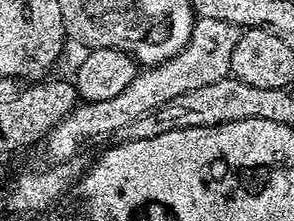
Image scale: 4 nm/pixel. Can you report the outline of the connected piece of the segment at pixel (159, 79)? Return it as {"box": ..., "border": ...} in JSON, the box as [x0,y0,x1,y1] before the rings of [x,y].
{"box":[45,16,240,163],"border":[[[196,16],[189,43],[185,43],[177,55],[165,59],[165,63],[160,65],[140,68],[133,83],[129,83],[129,87],[125,87],[125,91],[119,92],[114,99],[83,101],[76,104],[72,113],[62,117],[45,138],[50,160],[55,163],[70,160],[82,145],[98,137],[107,137],[110,133],[122,134],[127,125],[133,123],[133,119],[141,119],[141,115],[151,113],[161,107],[161,103],[169,103],[169,99],[185,95],[185,91],[193,91],[197,87],[217,83],[217,79],[225,79],[231,72],[233,47],[237,45],[240,32],[240,26],[225,19]]]}

